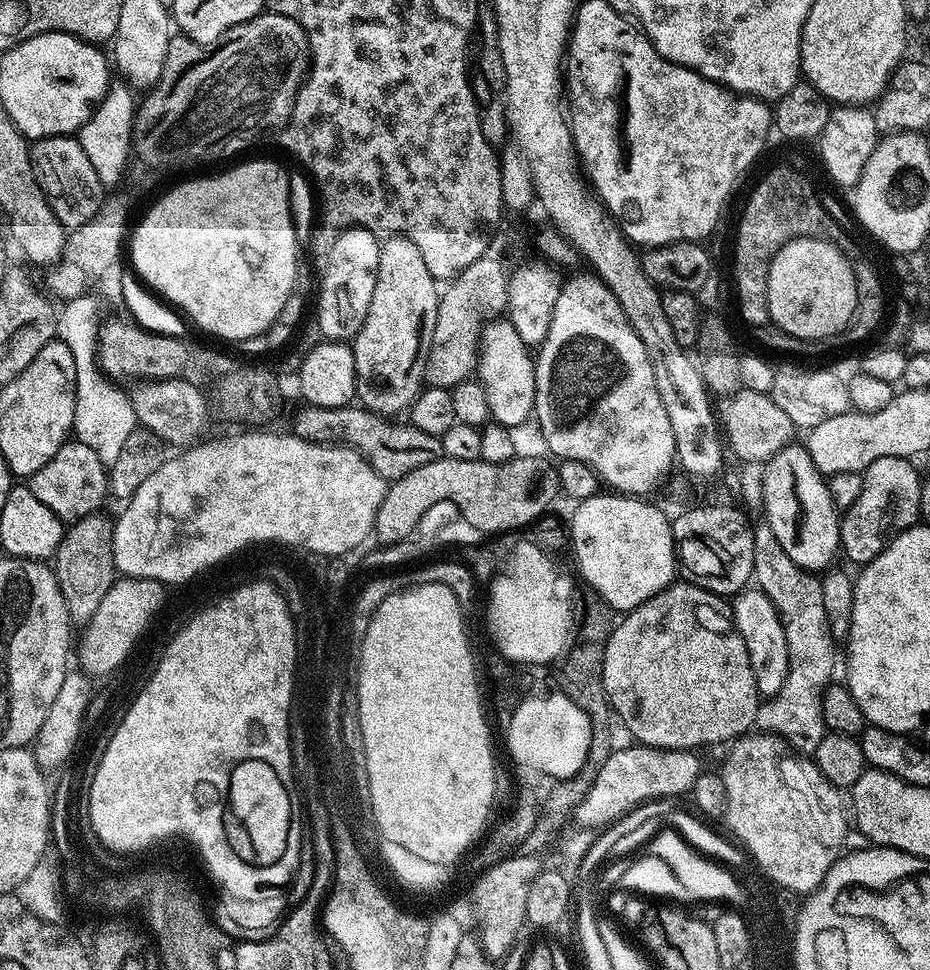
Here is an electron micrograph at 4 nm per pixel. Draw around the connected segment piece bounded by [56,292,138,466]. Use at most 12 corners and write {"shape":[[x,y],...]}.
{"shape":[[97,298],[56,315],[74,354],[75,439],[111,466],[138,426],[127,391],[100,371]]}

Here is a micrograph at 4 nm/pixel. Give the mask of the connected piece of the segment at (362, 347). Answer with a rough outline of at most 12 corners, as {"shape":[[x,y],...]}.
{"shape":[[414,242],[381,243],[350,344],[383,418],[425,387],[440,295]]}

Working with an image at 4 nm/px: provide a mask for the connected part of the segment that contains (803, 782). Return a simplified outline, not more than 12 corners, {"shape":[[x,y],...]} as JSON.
{"shape":[[745,734],[722,775],[754,864],[815,892],[850,816],[815,759]]}

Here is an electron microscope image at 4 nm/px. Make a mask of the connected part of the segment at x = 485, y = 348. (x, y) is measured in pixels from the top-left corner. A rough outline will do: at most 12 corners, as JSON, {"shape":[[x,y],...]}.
{"shape":[[508,319],[487,325],[478,380],[513,430],[536,407],[536,361]]}

